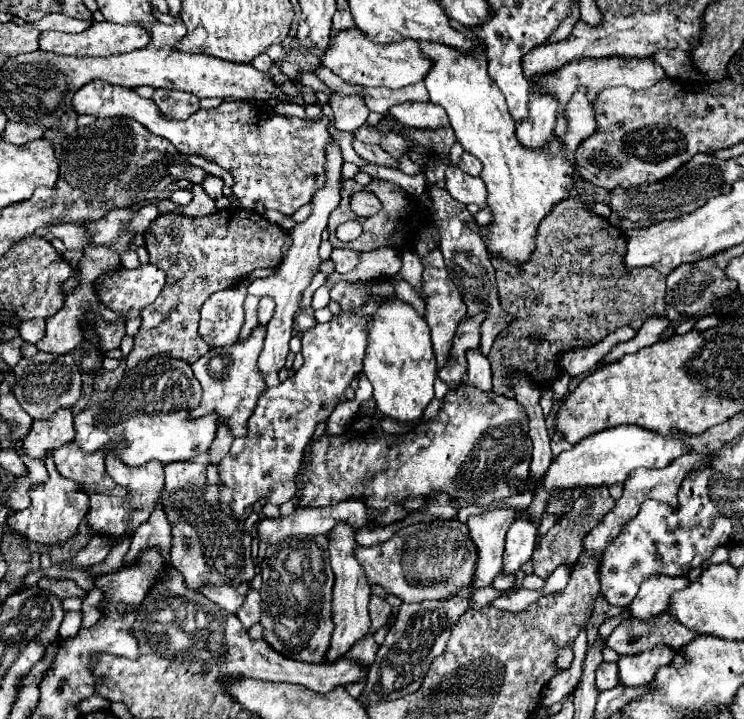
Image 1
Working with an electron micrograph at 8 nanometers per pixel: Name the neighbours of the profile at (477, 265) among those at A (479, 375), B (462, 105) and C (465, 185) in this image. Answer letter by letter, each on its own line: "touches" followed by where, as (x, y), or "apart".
A: touches (482, 353)
B: touches (488, 252)
C: touches (454, 198)

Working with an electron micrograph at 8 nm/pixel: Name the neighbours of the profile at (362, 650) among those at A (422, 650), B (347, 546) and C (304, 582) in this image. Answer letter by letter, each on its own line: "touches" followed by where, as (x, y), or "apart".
A: touches (374, 656)
B: touches (354, 644)
C: apart

